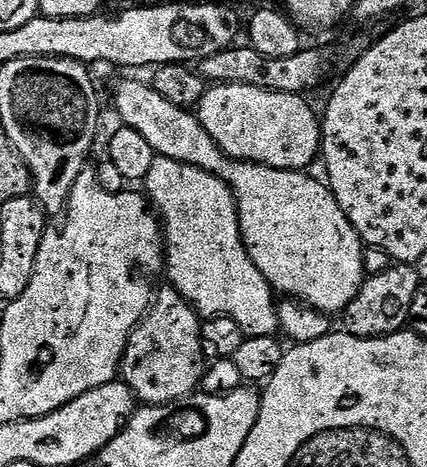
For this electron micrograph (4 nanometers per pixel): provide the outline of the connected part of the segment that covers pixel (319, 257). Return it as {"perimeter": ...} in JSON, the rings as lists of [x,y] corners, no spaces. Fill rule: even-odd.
{"perimeter":[[[124,80],[117,86],[112,100],[116,103],[117,114],[120,115],[119,123],[138,130],[146,138],[146,142],[154,146],[157,156],[198,166],[228,184],[236,199],[244,245],[248,247],[254,266],[262,270],[273,293],[299,301],[325,314],[343,313],[344,309],[350,306],[350,302],[354,302],[358,290],[366,279],[366,271],[364,272],[366,245],[360,239],[358,230],[354,230],[350,218],[346,218],[342,206],[338,206],[338,198],[334,198],[331,188],[323,179],[315,180],[314,177],[307,176],[309,173],[304,170],[275,168],[251,158],[237,158],[225,152],[220,143],[208,133],[206,126],[202,126],[195,111],[174,106],[174,102],[166,102],[166,98],[162,98],[162,94],[158,94],[158,90],[154,90],[151,83]]]}

